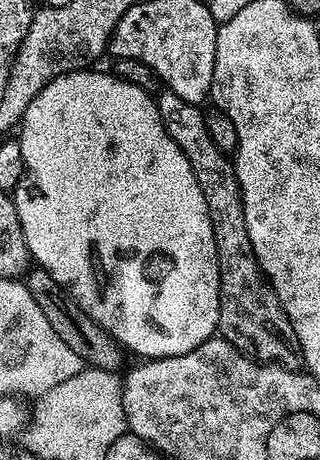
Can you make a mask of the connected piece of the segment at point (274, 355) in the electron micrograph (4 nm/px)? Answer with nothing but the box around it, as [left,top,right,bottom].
[157,89,303,368]

